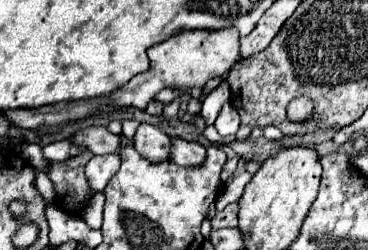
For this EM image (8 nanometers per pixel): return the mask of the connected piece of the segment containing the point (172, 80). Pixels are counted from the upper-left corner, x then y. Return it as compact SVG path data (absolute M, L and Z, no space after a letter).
M223 28L215 32L207 32L207 30L179 32L165 42L151 46L147 56L149 56L151 68L145 74L131 78L123 88L111 92L105 98L113 98L117 104L127 104L127 106L145 110L151 96L155 96L163 88L187 90L193 86L205 86L211 78L217 78L217 76L221 78L223 74L227 74L231 66L237 62L239 32L235 28Z

